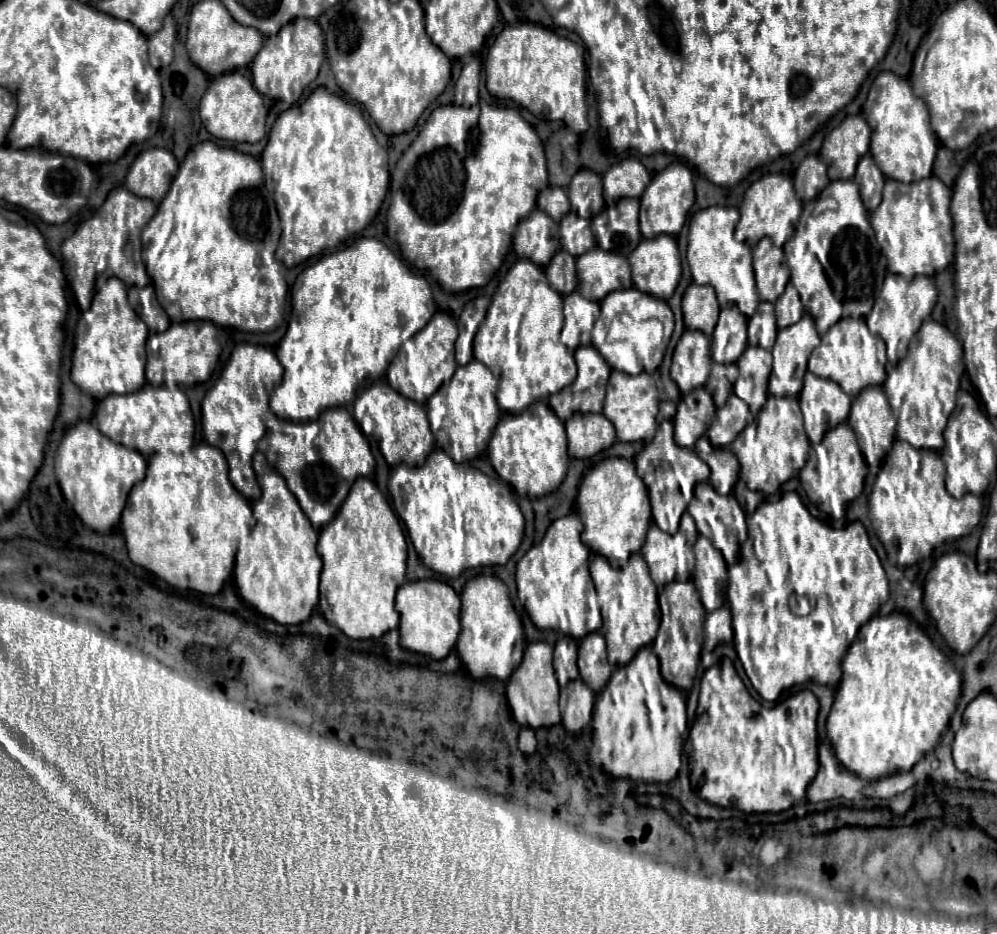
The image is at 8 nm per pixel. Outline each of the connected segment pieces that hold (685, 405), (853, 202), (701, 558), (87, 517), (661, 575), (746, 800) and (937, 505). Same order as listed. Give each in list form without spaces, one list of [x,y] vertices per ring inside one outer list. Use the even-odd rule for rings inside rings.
[[[705,387],[693,389],[687,393],[679,405],[677,405],[677,415],[673,417],[675,425],[675,443],[679,447],[693,447],[695,441],[705,433],[709,427],[711,419],[715,415],[715,403],[705,391]]]
[[[831,181],[817,198],[804,204],[793,239],[783,245],[783,251],[791,269],[791,283],[799,291],[803,307],[813,315],[821,335],[841,319],[841,305],[843,315],[855,319],[865,317],[871,311],[885,279],[887,261],[875,239],[875,231],[871,229],[855,181]]]
[[[699,537],[695,543],[695,570],[692,580],[701,595],[707,611],[715,611],[725,605],[727,595],[727,563],[723,555],[711,545],[707,537]]]
[[[79,421],[68,429],[55,457],[55,475],[65,499],[79,519],[97,533],[109,533],[119,523],[127,495],[145,477],[145,469],[147,461],[139,451],[113,443],[89,421]]]
[[[655,523],[651,525],[647,533],[647,541],[641,549],[643,559],[647,561],[651,579],[657,587],[663,587],[665,583],[671,583],[676,579],[677,562],[674,547],[669,546],[671,535],[661,531]]]
[[[728,658],[705,671],[700,681],[697,717],[688,737],[692,746],[691,787],[697,797],[745,813],[779,813],[805,799],[807,789],[801,775],[809,775],[812,781],[818,771],[815,725],[819,701],[809,689],[803,689],[785,703],[783,707],[781,703],[759,707]]]
[[[895,441],[869,497],[869,519],[877,537],[885,545],[889,561],[899,567],[907,567],[929,557],[937,545],[969,535],[981,521],[981,501],[975,495],[963,495],[961,499],[953,499],[945,491],[945,465],[935,451],[913,449],[905,441]]]

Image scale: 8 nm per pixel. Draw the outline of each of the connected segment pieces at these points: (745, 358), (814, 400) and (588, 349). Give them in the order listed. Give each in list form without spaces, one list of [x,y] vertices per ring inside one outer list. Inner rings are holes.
[[[747,347],[745,353],[737,361],[739,383],[735,383],[735,385],[741,387],[743,381],[751,383],[749,395],[743,395],[741,391],[737,391],[737,395],[749,405],[753,415],[757,415],[759,409],[767,401],[767,381],[769,381],[769,373],[771,373],[771,363],[773,363],[771,351],[761,349],[761,347]]]
[[[805,373],[801,391],[801,413],[805,417],[805,433],[813,445],[821,443],[823,435],[835,425],[847,421],[851,397],[847,397],[833,381]]]
[[[581,345],[575,349],[575,361],[577,361],[577,369],[579,369],[577,379],[569,387],[565,387],[563,391],[549,397],[549,405],[561,421],[567,421],[577,411],[599,413],[603,407],[603,399],[605,399],[605,385],[607,385],[611,367],[605,363],[605,359],[599,355],[599,351],[591,345]]]

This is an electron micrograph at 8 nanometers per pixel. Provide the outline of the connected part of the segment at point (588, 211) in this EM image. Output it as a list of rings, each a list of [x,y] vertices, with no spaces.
[[[581,169],[579,173],[575,173],[567,189],[571,211],[579,213],[579,217],[583,219],[591,219],[601,211],[597,208],[603,199],[601,193],[601,177],[591,169]]]

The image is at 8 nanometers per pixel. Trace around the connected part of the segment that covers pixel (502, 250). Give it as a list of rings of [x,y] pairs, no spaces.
[[[485,101],[473,107],[437,107],[391,173],[387,233],[399,243],[403,257],[417,269],[427,271],[445,291],[483,287],[512,249],[515,225],[534,209],[537,193],[547,182],[543,143],[517,109],[491,107]]]

